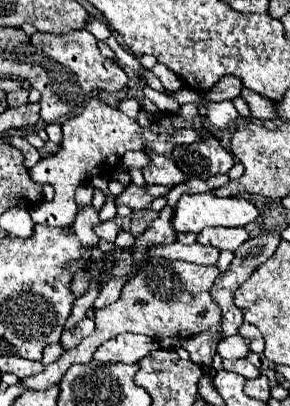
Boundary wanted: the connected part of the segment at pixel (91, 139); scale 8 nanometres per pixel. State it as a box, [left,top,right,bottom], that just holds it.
[30,99,212,227]

